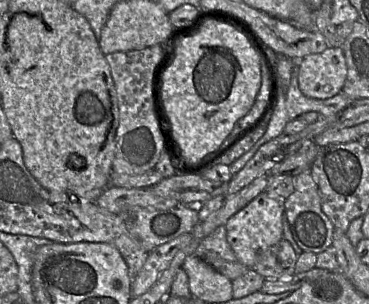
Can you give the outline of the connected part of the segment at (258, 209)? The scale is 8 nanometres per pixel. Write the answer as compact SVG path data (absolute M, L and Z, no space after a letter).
M263 192L226 222L227 241L242 264L253 268L263 253L283 239L284 212L284 200Z

